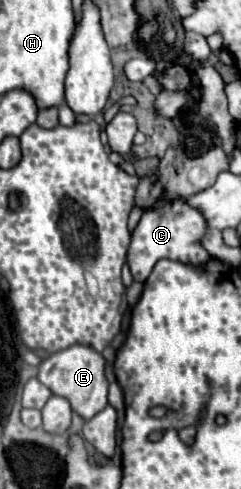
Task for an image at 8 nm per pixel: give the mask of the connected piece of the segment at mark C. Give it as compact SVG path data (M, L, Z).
M166 196L158 198L154 206L144 210L138 226L132 232L132 242L128 248L126 262L130 266L134 280L146 282L152 268L162 258L176 260L182 264L192 264L192 266L204 266L208 262L208 252L206 248L202 248L202 238L206 230L208 224L202 212L192 208L184 198L174 198L174 200L166 200Z

